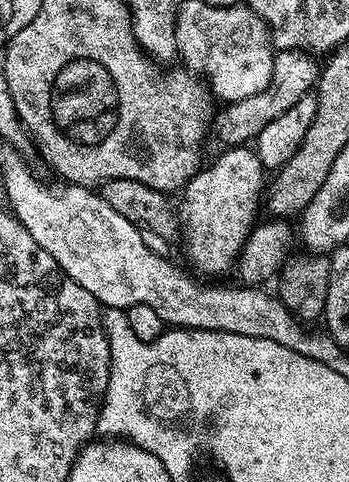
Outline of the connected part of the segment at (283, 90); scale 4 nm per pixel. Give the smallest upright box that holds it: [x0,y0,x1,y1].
[212,48,320,146]

